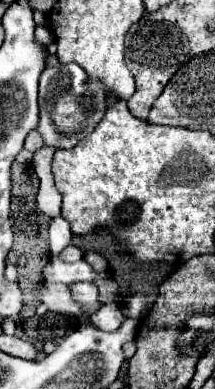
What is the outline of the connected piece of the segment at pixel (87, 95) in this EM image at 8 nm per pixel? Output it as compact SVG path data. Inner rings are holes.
M78 64L48 66L40 76L40 124L38 130L46 146L68 148L76 146L92 130L106 112L106 92L98 80L90 80ZM58 130L82 130L74 134L60 134Z

